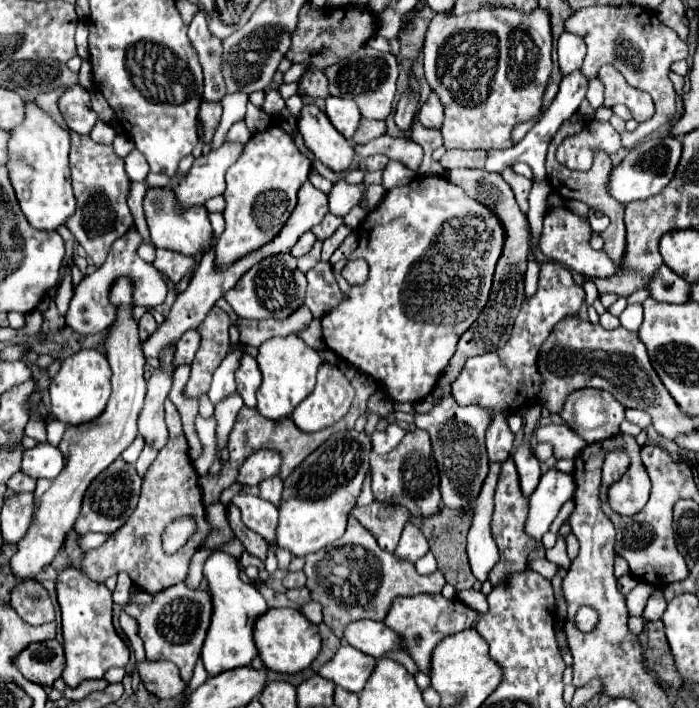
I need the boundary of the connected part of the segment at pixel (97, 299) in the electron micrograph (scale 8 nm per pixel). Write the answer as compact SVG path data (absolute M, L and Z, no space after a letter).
M128 232L128 236L122 236L120 240L116 240L106 262L98 270L94 270L92 274L84 276L80 280L80 284L74 288L74 296L72 296L68 312L64 316L66 326L70 326L72 330L76 330L84 336L110 328L116 320L116 314L118 314L118 308L110 302L110 290L112 290L112 284L116 284L116 280L120 280L120 278L132 280L132 286L134 286L132 304L134 306L142 306L142 308L150 310L150 308L156 308L158 304L162 304L166 300L166 292L168 292L166 278L152 264L138 258L136 248L140 244L142 244L140 232Z

